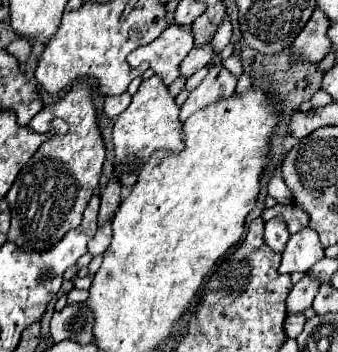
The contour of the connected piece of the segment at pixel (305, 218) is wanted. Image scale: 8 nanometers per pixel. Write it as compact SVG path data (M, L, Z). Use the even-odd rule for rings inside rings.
M277 204L273 208L267 208L261 218L267 222L267 220L277 218L277 216L287 222L287 228L289 228L291 234L295 234L295 232L303 230L305 226L309 226L309 214L305 210L301 210L301 208L297 208L295 204L287 204L287 206Z

